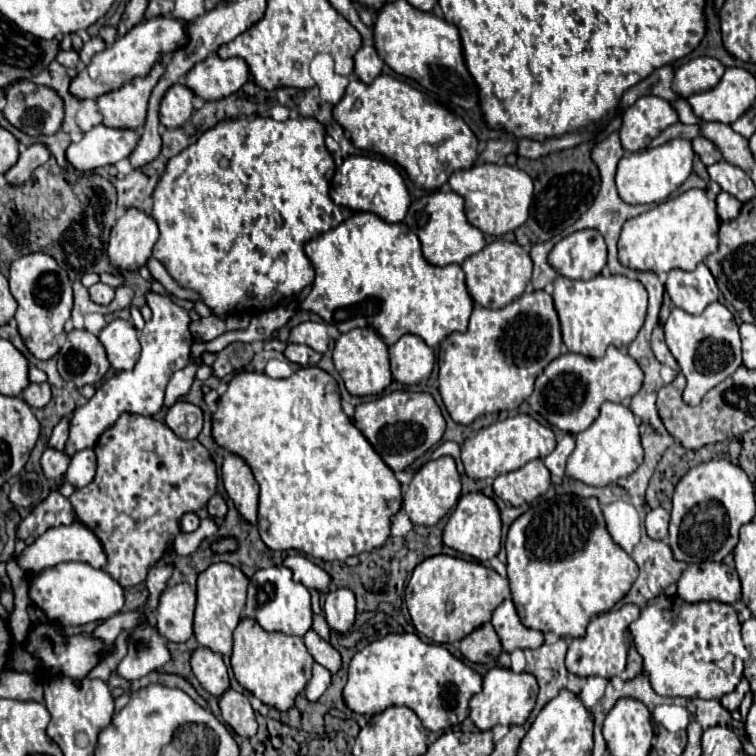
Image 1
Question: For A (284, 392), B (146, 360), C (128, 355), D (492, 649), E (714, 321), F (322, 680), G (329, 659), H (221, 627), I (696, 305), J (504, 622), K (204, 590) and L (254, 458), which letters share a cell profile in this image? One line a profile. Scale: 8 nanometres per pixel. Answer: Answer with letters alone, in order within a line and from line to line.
A L
B
C
D
E
F
G
H K
I
J

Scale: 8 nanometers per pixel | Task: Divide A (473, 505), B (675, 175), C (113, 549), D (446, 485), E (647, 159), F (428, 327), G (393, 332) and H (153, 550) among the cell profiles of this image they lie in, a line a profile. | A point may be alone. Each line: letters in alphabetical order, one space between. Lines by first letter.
A
B E
C H
D
F G

